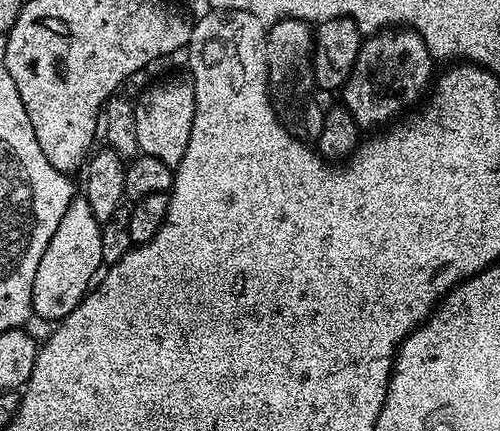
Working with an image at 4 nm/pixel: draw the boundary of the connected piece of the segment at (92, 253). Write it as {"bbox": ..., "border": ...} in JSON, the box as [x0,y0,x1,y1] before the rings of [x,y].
{"bbox":[33,198,103,319],"border":[[[73,198],[71,205],[67,205],[67,213],[63,213],[63,221],[59,221],[59,229],[55,229],[51,241],[47,241],[43,257],[39,257],[39,269],[35,269],[33,315],[36,318],[66,319],[94,286],[103,267],[101,229],[102,224],[91,213],[91,205],[87,205],[85,198]]]}

